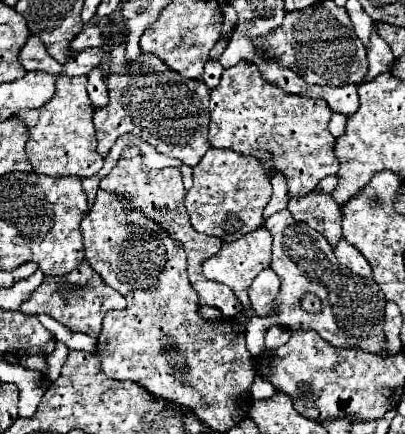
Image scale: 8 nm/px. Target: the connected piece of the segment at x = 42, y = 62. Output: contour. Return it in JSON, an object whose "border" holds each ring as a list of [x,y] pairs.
{"border":[[[30,35],[28,43],[22,47],[20,63],[24,65],[26,71],[46,71],[52,75],[64,75],[64,67],[56,63],[56,59],[52,59],[48,51],[44,51],[44,47],[40,47],[36,35]]]}

